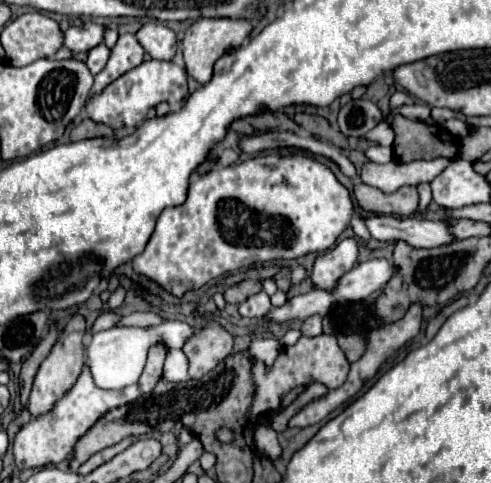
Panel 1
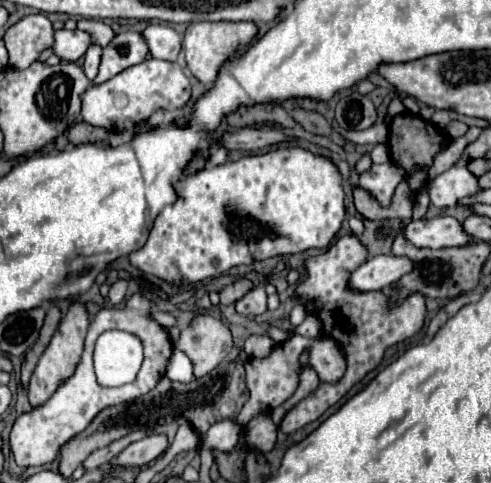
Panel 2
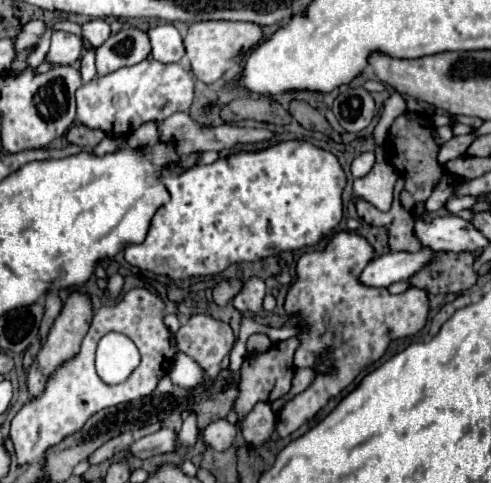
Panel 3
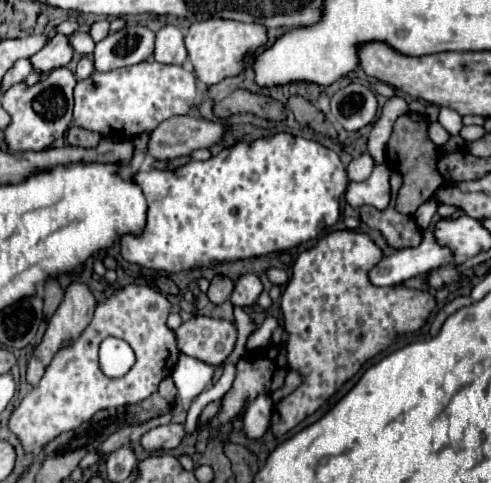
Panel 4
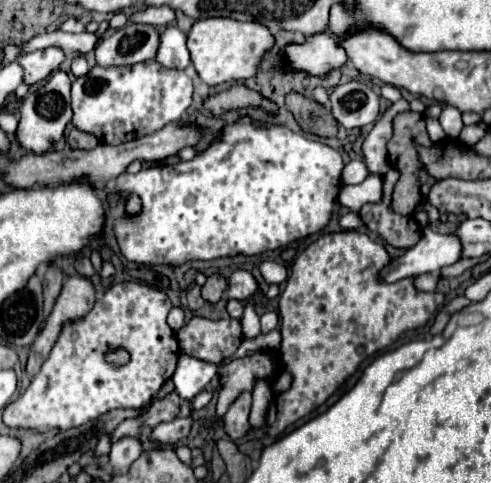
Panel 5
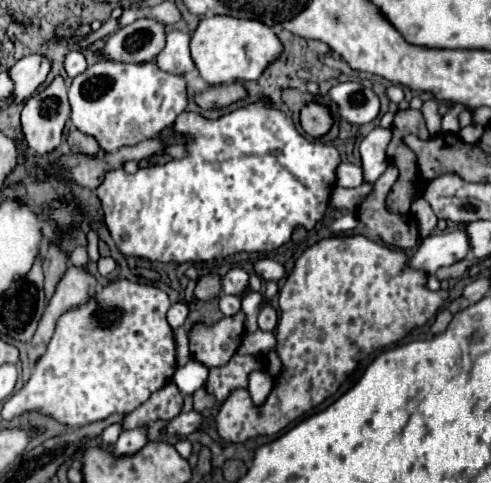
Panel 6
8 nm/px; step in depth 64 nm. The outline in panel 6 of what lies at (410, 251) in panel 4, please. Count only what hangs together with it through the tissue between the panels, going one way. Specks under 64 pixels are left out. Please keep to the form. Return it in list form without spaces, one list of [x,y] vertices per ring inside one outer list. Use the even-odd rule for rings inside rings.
[[[464,230],[428,236],[420,242],[418,252],[410,258],[412,268],[434,274],[440,266],[450,266],[470,254],[470,238]]]

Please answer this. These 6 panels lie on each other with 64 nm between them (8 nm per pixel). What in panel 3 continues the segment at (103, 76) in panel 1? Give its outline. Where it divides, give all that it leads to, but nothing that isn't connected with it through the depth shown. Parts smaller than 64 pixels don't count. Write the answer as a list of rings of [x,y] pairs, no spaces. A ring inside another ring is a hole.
[[[122,28],[118,34],[112,34],[102,46],[96,48],[96,68],[98,68],[98,74],[100,76],[106,76],[118,68],[124,68],[124,66],[134,66],[142,60],[148,58],[150,54],[150,38],[148,38],[148,32],[140,30],[140,28]]]

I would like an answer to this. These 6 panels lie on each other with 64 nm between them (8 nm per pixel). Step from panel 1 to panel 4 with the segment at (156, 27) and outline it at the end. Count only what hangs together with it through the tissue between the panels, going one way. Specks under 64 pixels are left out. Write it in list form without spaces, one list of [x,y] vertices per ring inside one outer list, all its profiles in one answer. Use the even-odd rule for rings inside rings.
[[[168,24],[156,32],[154,58],[160,64],[184,64],[188,58],[180,28]]]

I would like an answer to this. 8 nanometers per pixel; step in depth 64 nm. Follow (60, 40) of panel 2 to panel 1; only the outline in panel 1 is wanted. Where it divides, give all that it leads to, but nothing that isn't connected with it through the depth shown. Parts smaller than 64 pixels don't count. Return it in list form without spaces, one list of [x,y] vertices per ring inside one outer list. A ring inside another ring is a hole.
[[[86,22],[80,28],[70,26],[62,34],[62,46],[72,50],[72,54],[88,52],[90,48],[94,48],[94,46],[98,46],[102,42],[102,32],[104,32],[104,26],[94,24],[94,22]]]

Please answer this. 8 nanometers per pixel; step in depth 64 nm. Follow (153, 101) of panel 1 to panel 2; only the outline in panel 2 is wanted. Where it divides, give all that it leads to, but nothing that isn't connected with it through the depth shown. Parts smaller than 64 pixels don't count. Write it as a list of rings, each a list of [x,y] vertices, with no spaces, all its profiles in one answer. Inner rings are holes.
[[[150,58],[118,72],[114,78],[102,84],[90,84],[88,90],[80,96],[82,120],[92,126],[102,126],[110,132],[120,132],[148,120],[156,110],[170,112],[176,108],[184,108],[190,100],[190,94],[190,78],[184,74],[178,62]]]

